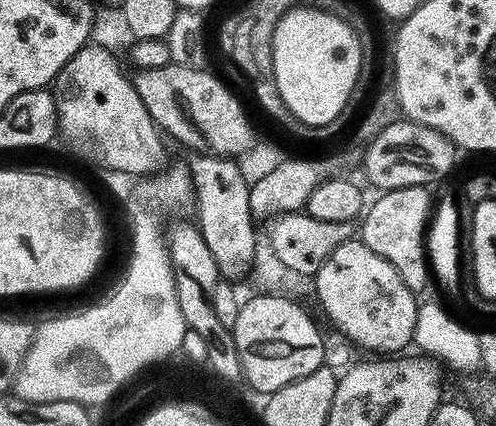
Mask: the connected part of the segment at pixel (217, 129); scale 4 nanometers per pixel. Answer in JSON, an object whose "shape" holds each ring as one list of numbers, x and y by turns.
{"shape":[[170,62,169,65,161,66,158,69,140,69,136,74,132,79,134,88,140,94,140,99,148,109,154,123,164,130,169,138,172,136,178,142,186,145,188,150,217,157,237,157,255,143,256,136,252,133,252,127,239,101,216,76,208,72,207,68]]}

